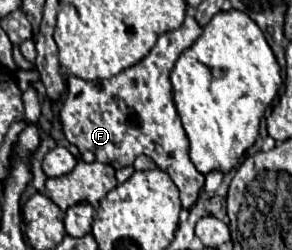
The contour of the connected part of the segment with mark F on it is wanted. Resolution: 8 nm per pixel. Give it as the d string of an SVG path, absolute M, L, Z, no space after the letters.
M185 18L181 28L163 34L141 62L117 76L97 82L69 76L67 98L63 100L59 114L65 138L79 148L83 162L105 162L119 170L123 166L133 166L133 160L145 154L171 176L181 192L183 208L191 208L197 202L197 192L203 186L205 176L199 174L187 158L187 136L183 134L173 104L169 74L179 54L193 46L201 32L203 30L193 18Z

